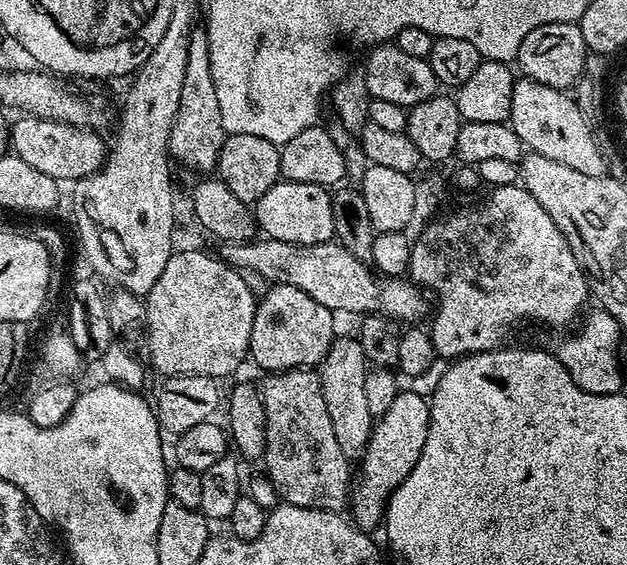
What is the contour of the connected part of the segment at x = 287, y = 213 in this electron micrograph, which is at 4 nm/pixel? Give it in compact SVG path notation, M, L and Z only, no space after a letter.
M281 179L254 205L259 231L267 239L291 244L327 244L334 236L332 192L317 184Z

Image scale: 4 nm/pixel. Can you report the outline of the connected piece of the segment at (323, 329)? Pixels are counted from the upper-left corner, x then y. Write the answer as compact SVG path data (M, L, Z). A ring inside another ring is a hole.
M273 283L272 288L265 296L261 295L256 302L256 313L254 314L254 326L250 330L250 353L251 363L256 363L258 367L265 368L265 373L289 372L291 368L307 368L319 366L326 358L330 350L332 341L337 339L336 332L337 317L322 302L314 302L306 290L298 290L298 286L289 284Z

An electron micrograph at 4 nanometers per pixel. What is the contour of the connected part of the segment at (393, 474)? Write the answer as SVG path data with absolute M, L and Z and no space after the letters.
M400 390L390 408L372 425L372 437L359 457L360 481L355 481L350 492L350 516L361 529L372 530L384 518L384 510L388 507L388 497L392 489L414 470L418 462L418 454L422 454L422 446L426 446L426 434L430 422L429 401L423 396Z

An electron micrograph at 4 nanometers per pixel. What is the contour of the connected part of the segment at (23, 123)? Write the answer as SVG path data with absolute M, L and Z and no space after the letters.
M21 115L20 120L13 119L10 124L10 148L22 162L42 170L58 182L75 182L89 176L104 167L106 144L99 131L90 128L79 128L66 122L47 120L37 116Z

